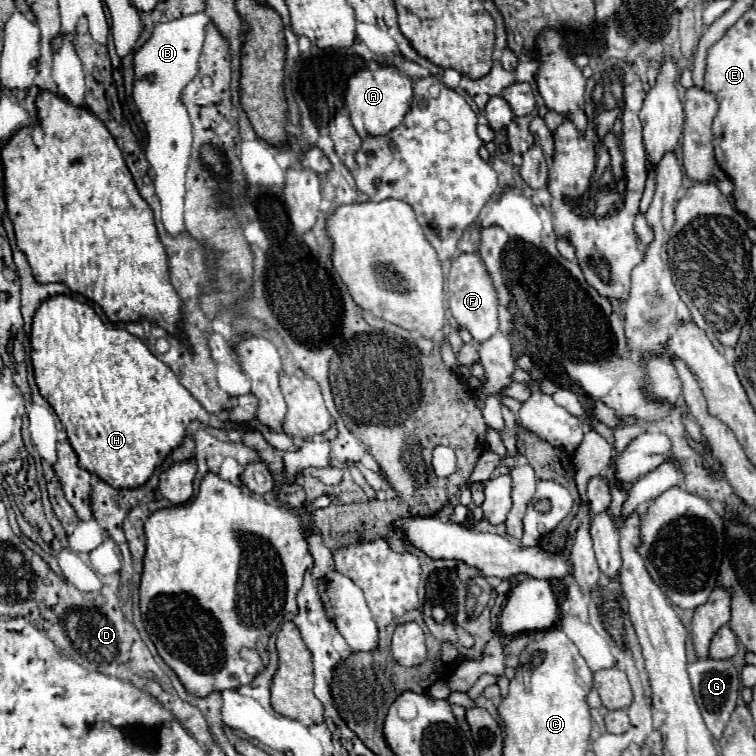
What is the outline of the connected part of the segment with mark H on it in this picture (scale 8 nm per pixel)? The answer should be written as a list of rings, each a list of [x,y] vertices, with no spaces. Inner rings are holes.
[[[54,296],[42,302],[38,312],[34,314],[30,342],[36,384],[40,388],[40,394],[48,400],[48,404],[54,408],[60,422],[64,424],[68,440],[78,454],[78,464],[114,488],[142,486],[164,462],[164,458],[182,444],[186,436],[186,426],[192,420],[210,422],[210,426],[214,428],[238,432],[258,428],[274,448],[296,452],[296,442],[284,432],[270,432],[260,422],[246,422],[244,426],[240,426],[220,422],[216,416],[210,416],[200,406],[200,402],[194,400],[194,396],[178,382],[176,374],[164,362],[160,362],[140,338],[128,334],[126,330],[106,326],[102,318],[94,312],[94,308],[86,302],[78,302],[70,296]]]

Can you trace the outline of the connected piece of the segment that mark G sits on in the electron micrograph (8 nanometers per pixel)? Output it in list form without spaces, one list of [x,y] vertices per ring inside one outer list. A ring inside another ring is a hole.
[[[696,660],[692,664],[688,664],[688,674],[692,680],[692,688],[694,688],[694,696],[696,696],[696,704],[702,712],[702,718],[708,726],[708,730],[712,732],[712,736],[716,740],[722,738],[722,732],[730,720],[730,714],[736,708],[736,700],[738,700],[738,688],[740,688],[740,676],[732,664],[732,660]]]

